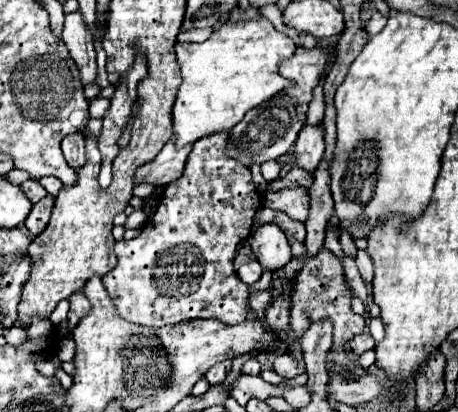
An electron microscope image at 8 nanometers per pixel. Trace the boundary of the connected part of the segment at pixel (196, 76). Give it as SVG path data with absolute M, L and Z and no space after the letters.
M270 20L222 24L206 42L176 44L176 58L182 72L182 84L174 102L172 120L176 146L186 146L208 134L210 126L234 128L248 110L270 100L292 86L280 78L280 62L292 58L296 44L290 36L280 34Z

